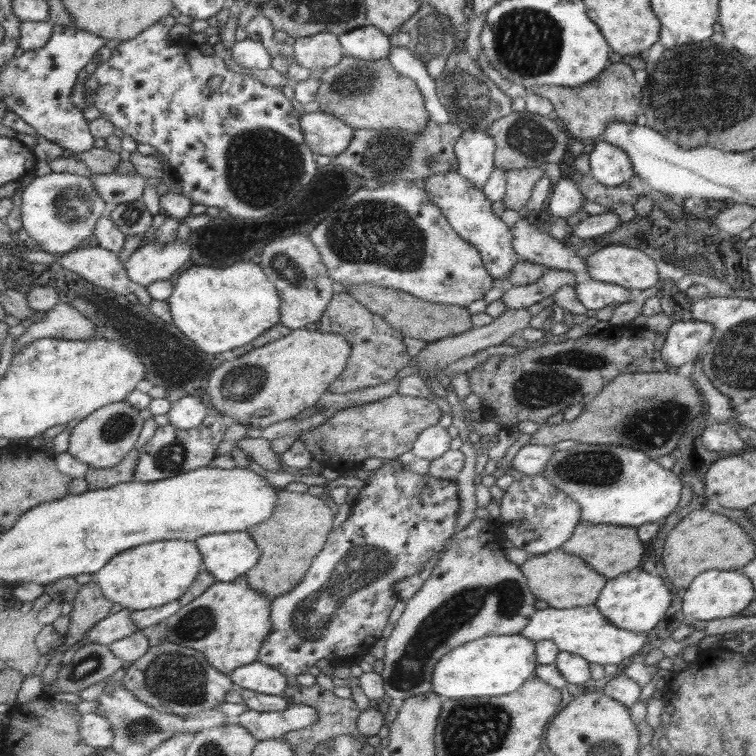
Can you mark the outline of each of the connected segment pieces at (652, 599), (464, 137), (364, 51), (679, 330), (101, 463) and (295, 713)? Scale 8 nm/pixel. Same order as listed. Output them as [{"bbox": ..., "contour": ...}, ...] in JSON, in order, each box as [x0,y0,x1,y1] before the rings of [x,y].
[{"bbox":[593,568,672,634],"contour":[[[636,568],[630,572],[619,574],[616,578],[607,579],[593,605],[614,626],[640,634],[649,632],[664,618],[670,602],[672,602],[672,593],[670,593],[668,581],[662,581],[650,570],[644,572],[642,568]]]},{"bbox":[457,130,496,189],"contour":[[[486,130],[463,131],[457,141],[458,168],[476,189],[482,189],[496,164],[496,143]]]},{"bbox":[339,24,396,60],"contour":[[[372,24],[367,27],[354,29],[349,33],[339,35],[342,44],[345,46],[348,56],[364,60],[382,60],[388,58],[393,52],[396,44],[394,36],[387,35],[385,31]]]},{"bbox":[661,321,716,366],"contour":[[[675,321],[671,324],[671,328],[666,333],[666,342],[661,348],[661,357],[668,366],[684,366],[694,358],[698,357],[701,348],[706,346],[716,334],[716,326],[709,322],[696,321]]]},{"bbox":[69,400,146,469],"contour":[[[128,400],[115,402],[82,419],[73,428],[69,451],[90,466],[113,469],[124,462],[136,448],[144,424],[146,420],[142,418],[141,410],[132,406]]]},{"bbox":[236,704,318,742],"contour":[[[290,704],[284,713],[262,713],[249,709],[236,719],[236,723],[248,728],[260,742],[283,738],[290,732],[316,724],[318,720],[318,709],[302,704]]]}]

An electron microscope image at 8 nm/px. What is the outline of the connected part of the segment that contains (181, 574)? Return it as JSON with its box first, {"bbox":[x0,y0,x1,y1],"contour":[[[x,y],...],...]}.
{"bbox":[97,540,205,611],"contour":[[[173,540],[138,545],[117,555],[97,573],[97,582],[112,602],[132,611],[158,608],[179,601],[205,569],[205,555],[197,541]]]}

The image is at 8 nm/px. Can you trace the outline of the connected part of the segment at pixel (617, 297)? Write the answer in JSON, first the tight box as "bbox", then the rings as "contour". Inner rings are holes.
{"bbox":[574,277,634,310],"contour":[[[587,277],[578,280],[574,287],[577,300],[590,310],[630,302],[634,298],[629,289],[623,286]]]}

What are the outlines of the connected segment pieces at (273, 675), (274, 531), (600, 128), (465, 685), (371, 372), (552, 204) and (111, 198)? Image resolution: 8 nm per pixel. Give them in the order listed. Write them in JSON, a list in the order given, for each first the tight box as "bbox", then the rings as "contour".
[{"bbox":[231,660,291,696],"contour":[[[259,660],[252,664],[241,666],[231,676],[234,683],[240,686],[240,689],[274,694],[274,696],[283,696],[291,686],[291,684],[288,684],[288,675]]]},{"bbox":[248,490,334,600],"contour":[[[279,490],[279,505],[273,517],[249,530],[263,550],[261,561],[248,574],[251,586],[274,600],[296,589],[329,544],[334,522],[334,510],[318,496]]]},{"bbox":[528,62,642,142],"contour":[[[622,62],[606,66],[606,70],[595,79],[575,87],[562,85],[530,86],[528,91],[547,98],[553,109],[564,122],[566,131],[573,140],[597,142],[611,122],[636,122],[636,116],[642,112],[640,92],[634,69]]]},{"bbox":[433,633,538,699],"contour":[[[519,633],[482,637],[457,646],[442,657],[434,675],[433,692],[450,699],[502,697],[522,688],[538,665],[533,640]]]},{"bbox":[319,292,413,393],"contour":[[[350,292],[335,293],[320,323],[319,331],[342,335],[354,347],[349,365],[328,392],[348,393],[386,384],[396,378],[402,368],[413,364],[403,332],[393,328],[381,314],[371,311]]]},{"bbox":[546,178,586,219],"contour":[[[561,178],[553,186],[552,196],[546,202],[546,213],[554,217],[568,219],[576,214],[584,214],[584,202],[586,197],[580,193],[577,184],[570,178]]]},{"bbox":[91,174,148,205],"contour":[[[91,174],[95,187],[106,203],[114,205],[141,200],[148,186],[148,177],[136,174],[130,176],[103,176]]]}]

